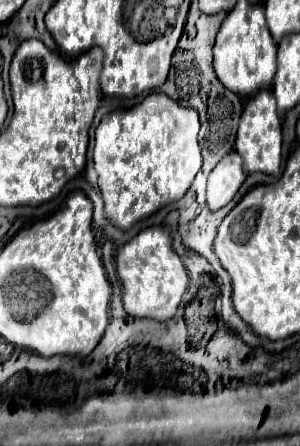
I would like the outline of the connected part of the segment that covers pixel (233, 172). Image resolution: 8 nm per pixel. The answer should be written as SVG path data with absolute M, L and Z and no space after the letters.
M230 152L226 154L218 166L210 172L208 178L208 206L210 210L220 210L224 208L238 192L238 188L242 186L246 174L242 170L242 158L238 152Z

